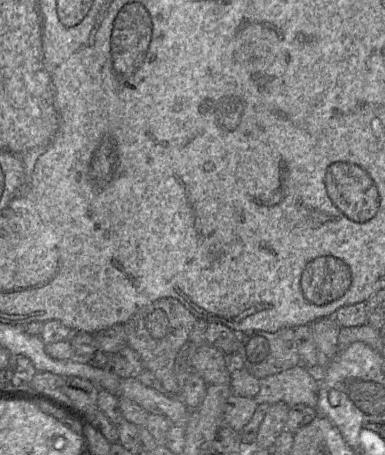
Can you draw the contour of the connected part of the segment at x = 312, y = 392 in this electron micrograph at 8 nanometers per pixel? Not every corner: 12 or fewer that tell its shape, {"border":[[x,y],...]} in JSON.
{"border":[[303,365],[260,379],[258,404],[317,408],[318,381]]}

